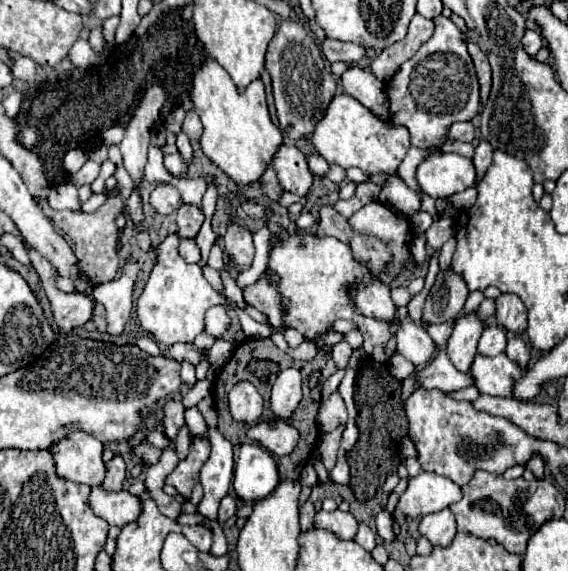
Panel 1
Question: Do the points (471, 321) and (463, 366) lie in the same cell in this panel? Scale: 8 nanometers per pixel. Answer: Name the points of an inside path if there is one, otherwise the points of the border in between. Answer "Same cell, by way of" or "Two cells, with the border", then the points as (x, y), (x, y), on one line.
Same cell, by way of (458, 350), (464, 363)

